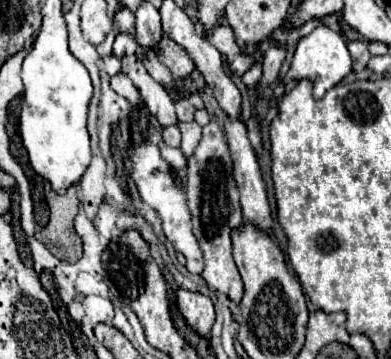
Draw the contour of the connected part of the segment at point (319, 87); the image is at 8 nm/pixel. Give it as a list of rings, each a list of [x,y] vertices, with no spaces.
[[[318,26],[312,34],[304,36],[298,44],[296,44],[296,54],[292,60],[292,66],[286,74],[286,82],[290,80],[302,80],[308,78],[314,84],[314,98],[320,100],[332,86],[336,86],[340,80],[344,80],[348,74],[352,72],[352,60],[350,60],[350,52],[346,48],[346,42],[342,38],[342,34],[330,30],[328,26]]]

